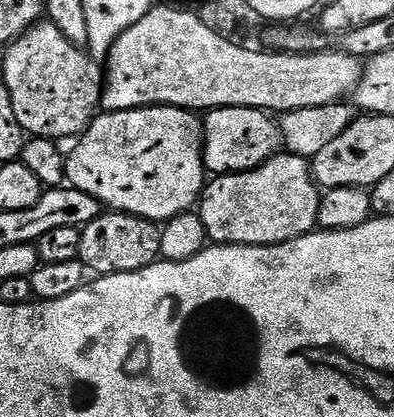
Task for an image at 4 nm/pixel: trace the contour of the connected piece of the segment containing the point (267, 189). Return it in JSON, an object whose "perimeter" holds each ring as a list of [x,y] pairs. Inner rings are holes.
{"perimeter":[[[280,152],[252,170],[212,177],[204,185],[197,213],[212,243],[221,246],[272,246],[300,238],[316,229],[320,197],[321,190],[315,185],[310,161],[296,154]]]}

